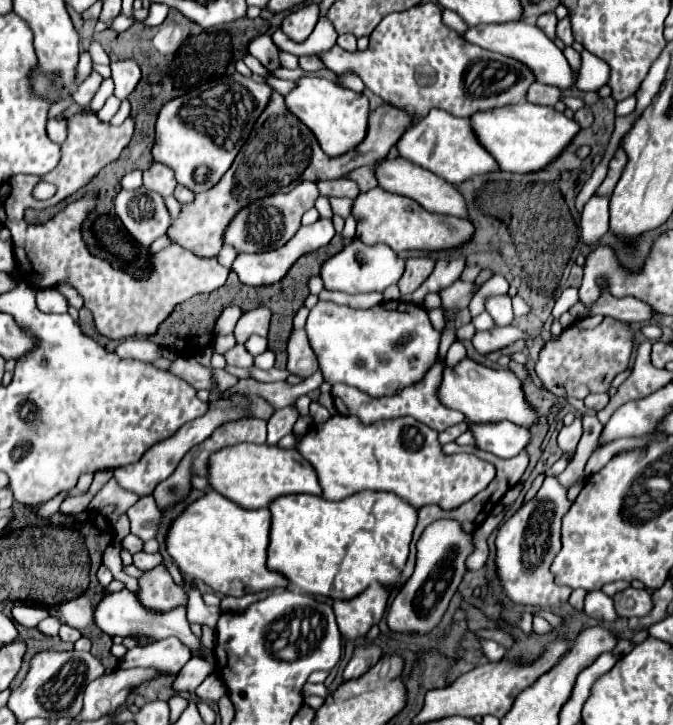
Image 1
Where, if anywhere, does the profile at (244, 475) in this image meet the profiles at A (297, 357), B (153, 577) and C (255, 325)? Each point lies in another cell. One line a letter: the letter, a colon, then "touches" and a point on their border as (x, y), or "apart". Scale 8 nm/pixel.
A: apart
B: apart
C: apart

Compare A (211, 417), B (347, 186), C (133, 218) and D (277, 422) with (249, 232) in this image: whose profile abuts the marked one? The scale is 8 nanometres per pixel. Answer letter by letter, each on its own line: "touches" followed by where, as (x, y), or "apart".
A: apart
B: touches (317, 188)
C: apart
D: apart

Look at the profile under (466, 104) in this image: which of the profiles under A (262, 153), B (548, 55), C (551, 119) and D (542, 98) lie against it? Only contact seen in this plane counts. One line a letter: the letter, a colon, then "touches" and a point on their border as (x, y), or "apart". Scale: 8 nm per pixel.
A: touches (401, 108)
B: touches (501, 54)
C: touches (496, 106)
D: touches (528, 89)

